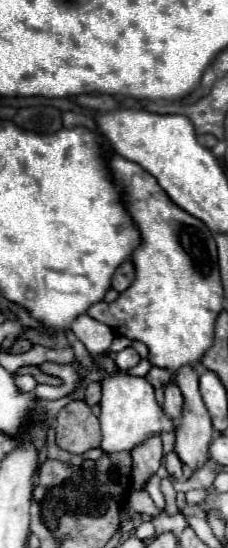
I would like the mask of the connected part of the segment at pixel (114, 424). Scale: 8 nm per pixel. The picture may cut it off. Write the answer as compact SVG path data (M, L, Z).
M100 356L94 360L98 370L104 370L108 378L102 384L102 400L100 400L100 426L102 426L102 450L112 452L132 452L136 446L146 442L148 438L164 432L176 432L176 422L168 418L162 406L154 398L154 388L146 382L146 378L134 378L120 370L112 370L112 358Z

